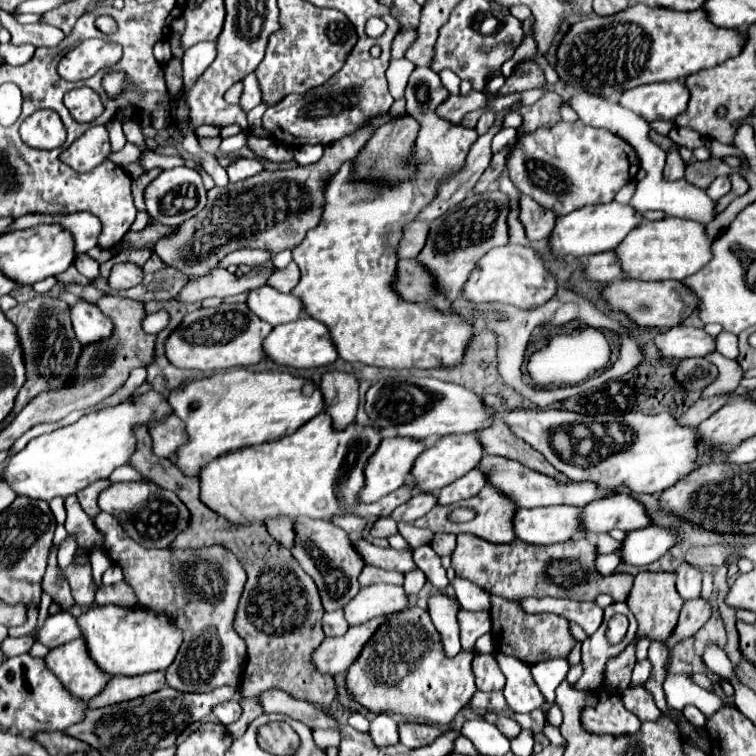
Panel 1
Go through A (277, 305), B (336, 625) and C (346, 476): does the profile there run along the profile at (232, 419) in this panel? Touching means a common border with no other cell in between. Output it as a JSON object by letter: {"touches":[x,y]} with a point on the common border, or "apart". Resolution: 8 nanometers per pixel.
{"A":"apart","B":"apart","C":{"touches":[262,442]}}

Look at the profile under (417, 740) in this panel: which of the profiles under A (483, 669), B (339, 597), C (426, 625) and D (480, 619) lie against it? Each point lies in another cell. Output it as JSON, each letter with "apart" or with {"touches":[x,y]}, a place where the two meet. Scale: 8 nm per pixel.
{"A":"apart","B":"apart","C":{"touches":[429,723]},"D":"apart"}

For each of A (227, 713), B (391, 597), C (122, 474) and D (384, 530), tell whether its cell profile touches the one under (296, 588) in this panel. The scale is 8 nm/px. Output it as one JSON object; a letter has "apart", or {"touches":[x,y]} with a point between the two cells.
{"A":{"touches":[239,715]},"B":"apart","C":{"touches":[138,471]},"D":"apart"}

